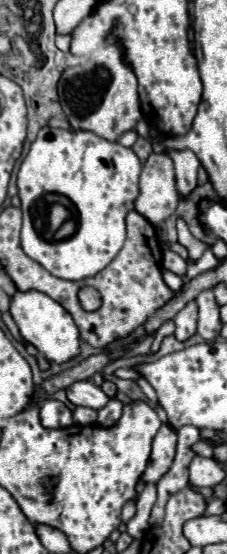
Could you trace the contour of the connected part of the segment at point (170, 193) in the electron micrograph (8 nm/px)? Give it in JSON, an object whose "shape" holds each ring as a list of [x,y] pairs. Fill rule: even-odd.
{"shape":[[[152,153],[140,175],[136,211],[144,215],[144,219],[148,219],[154,227],[158,227],[176,211],[178,199],[172,159],[168,155]]]}

